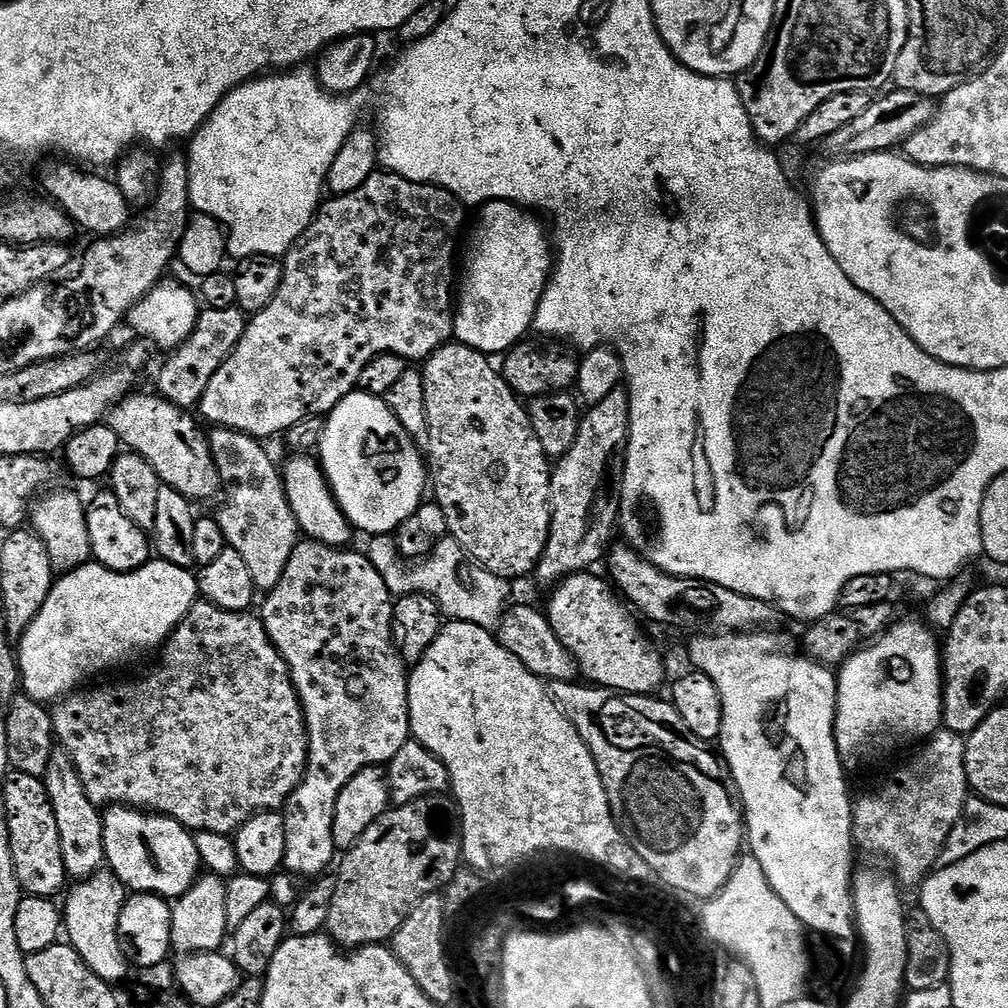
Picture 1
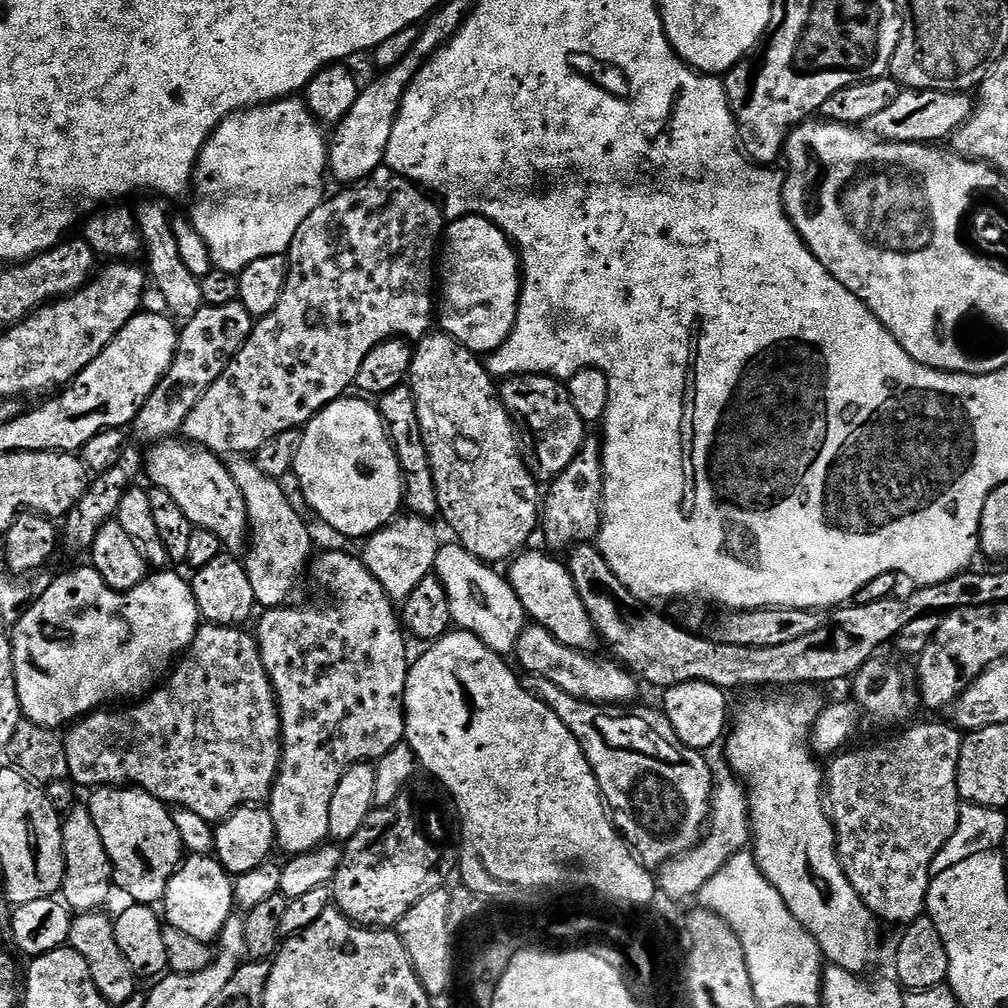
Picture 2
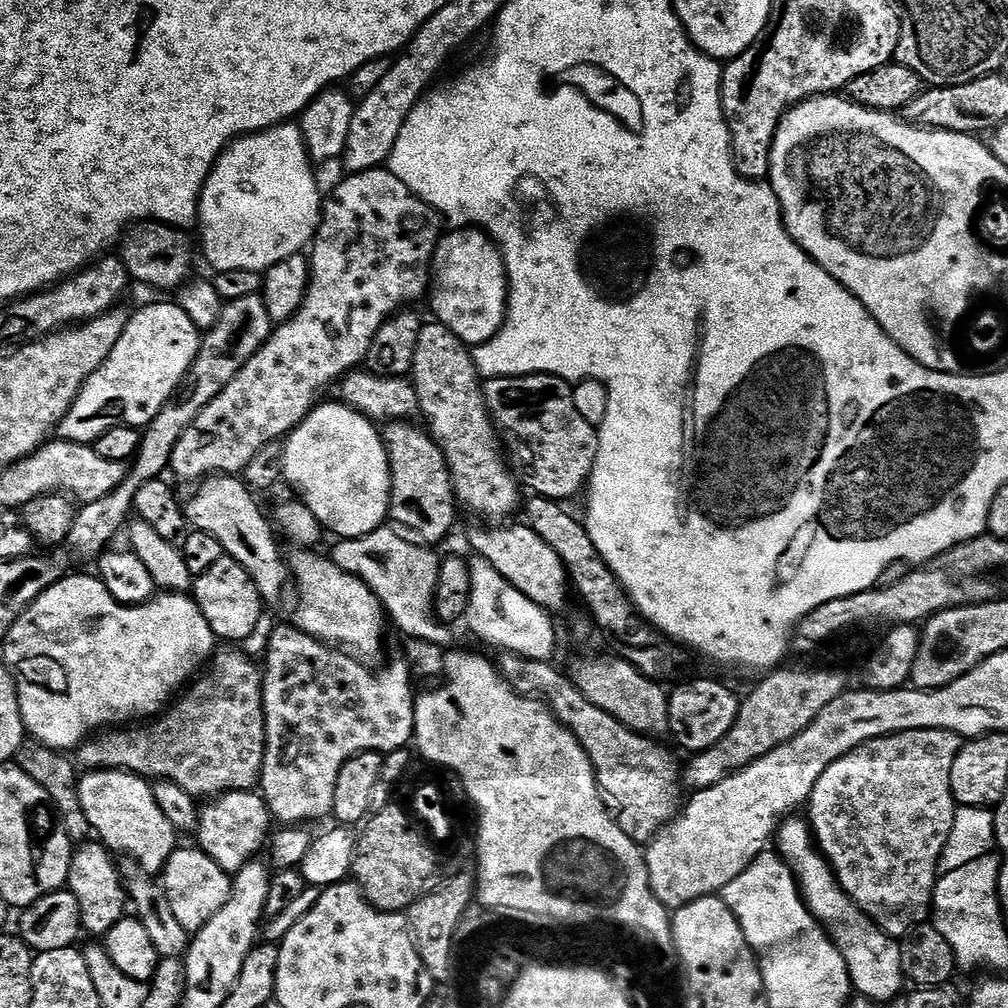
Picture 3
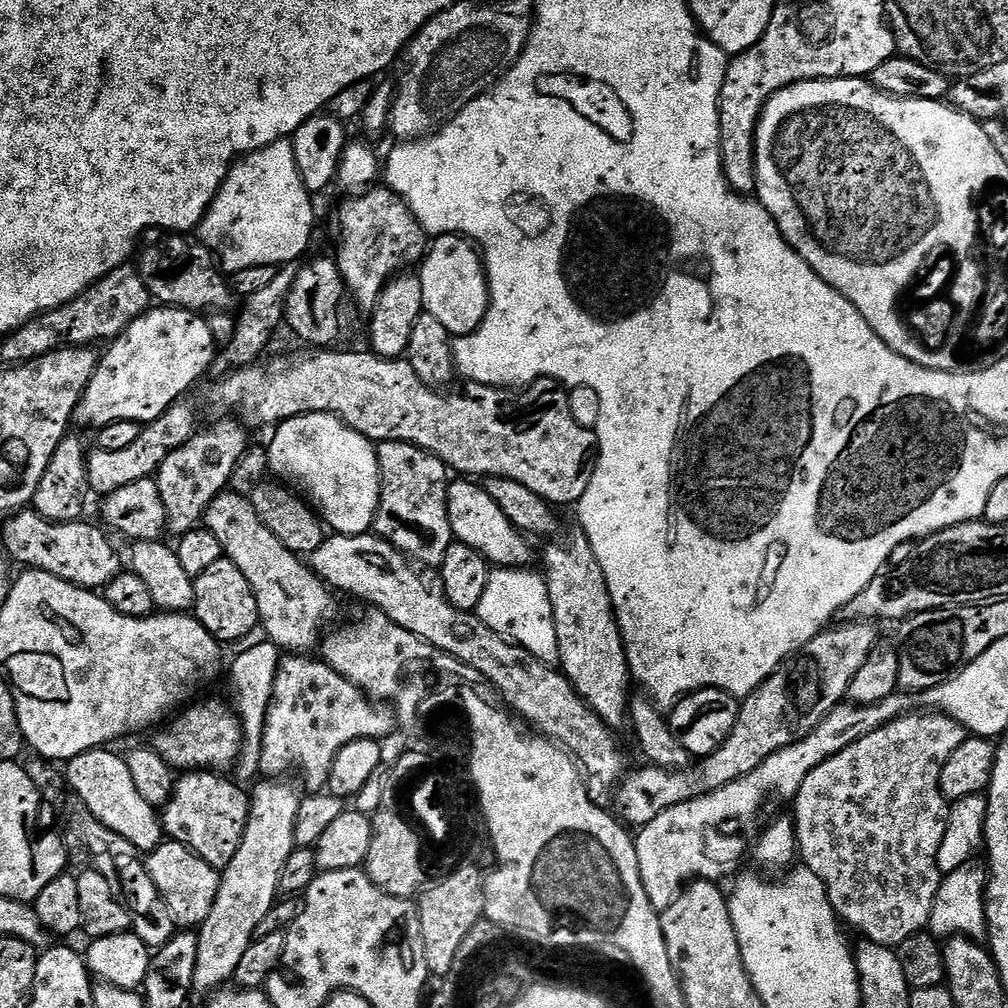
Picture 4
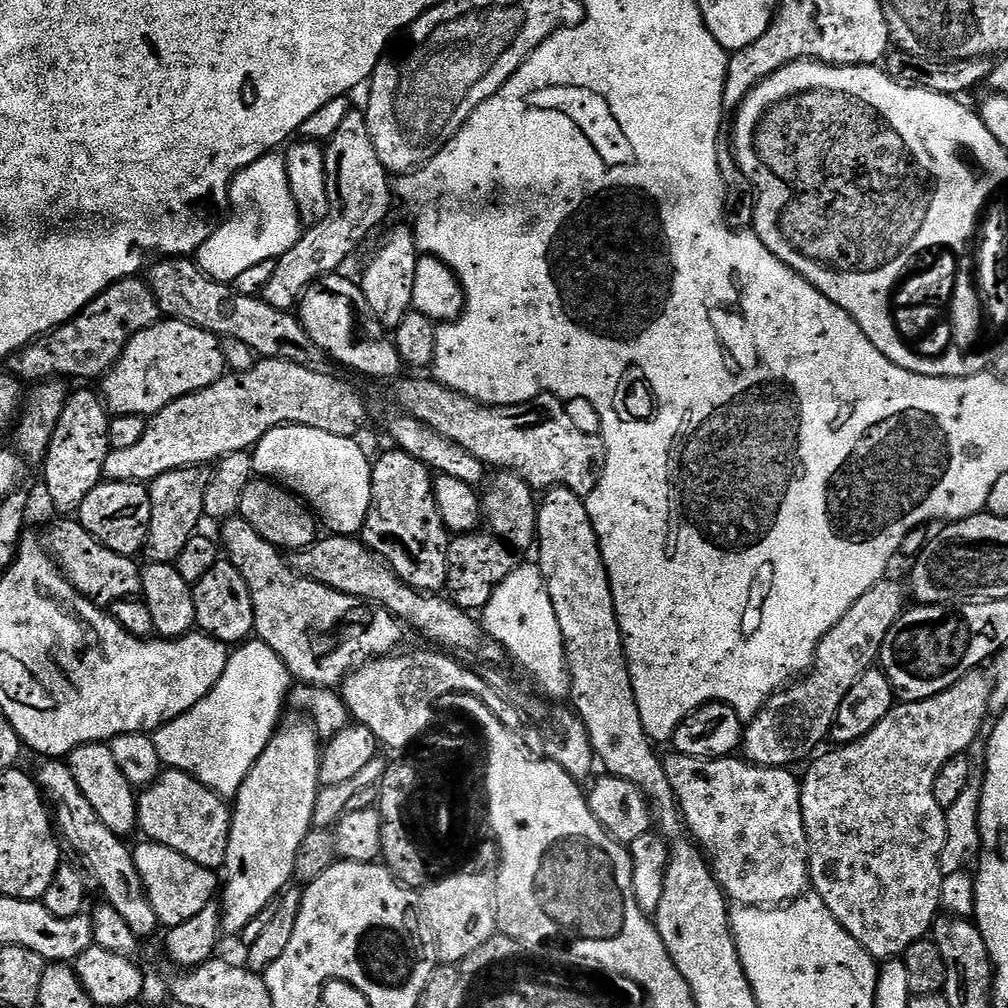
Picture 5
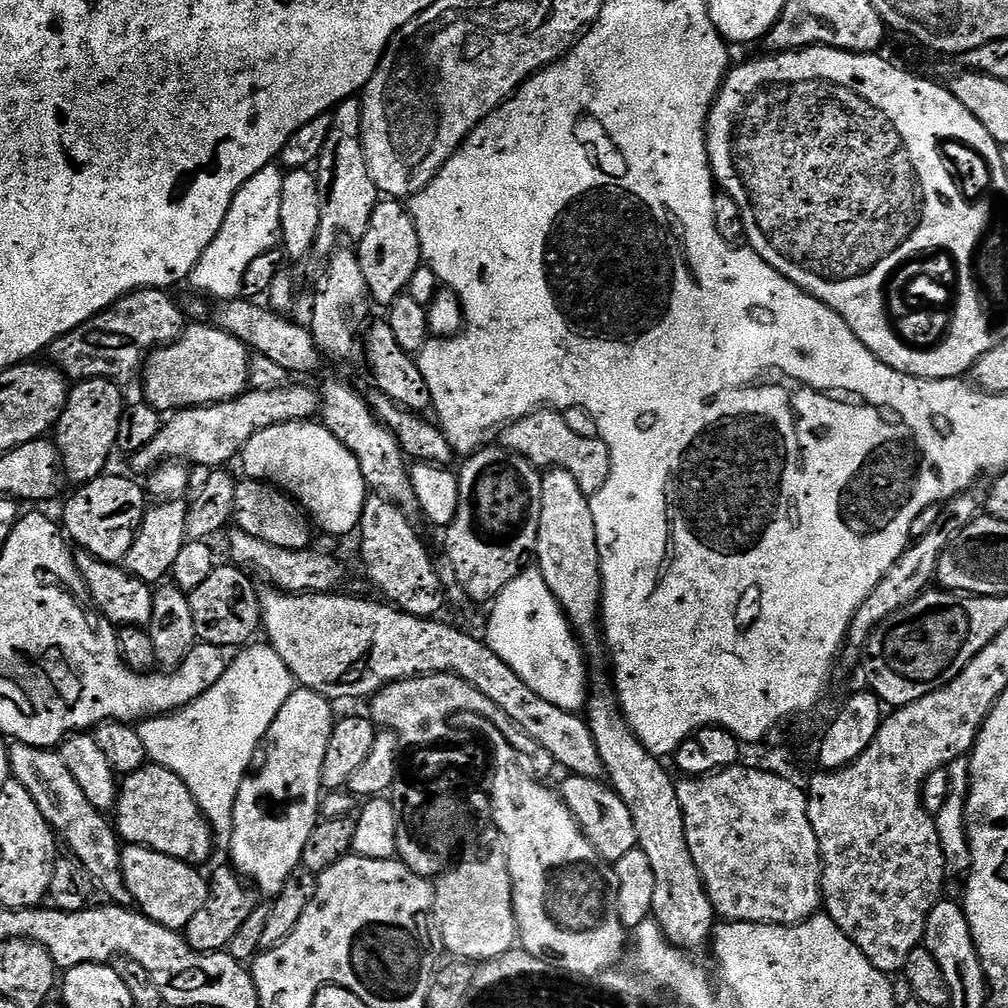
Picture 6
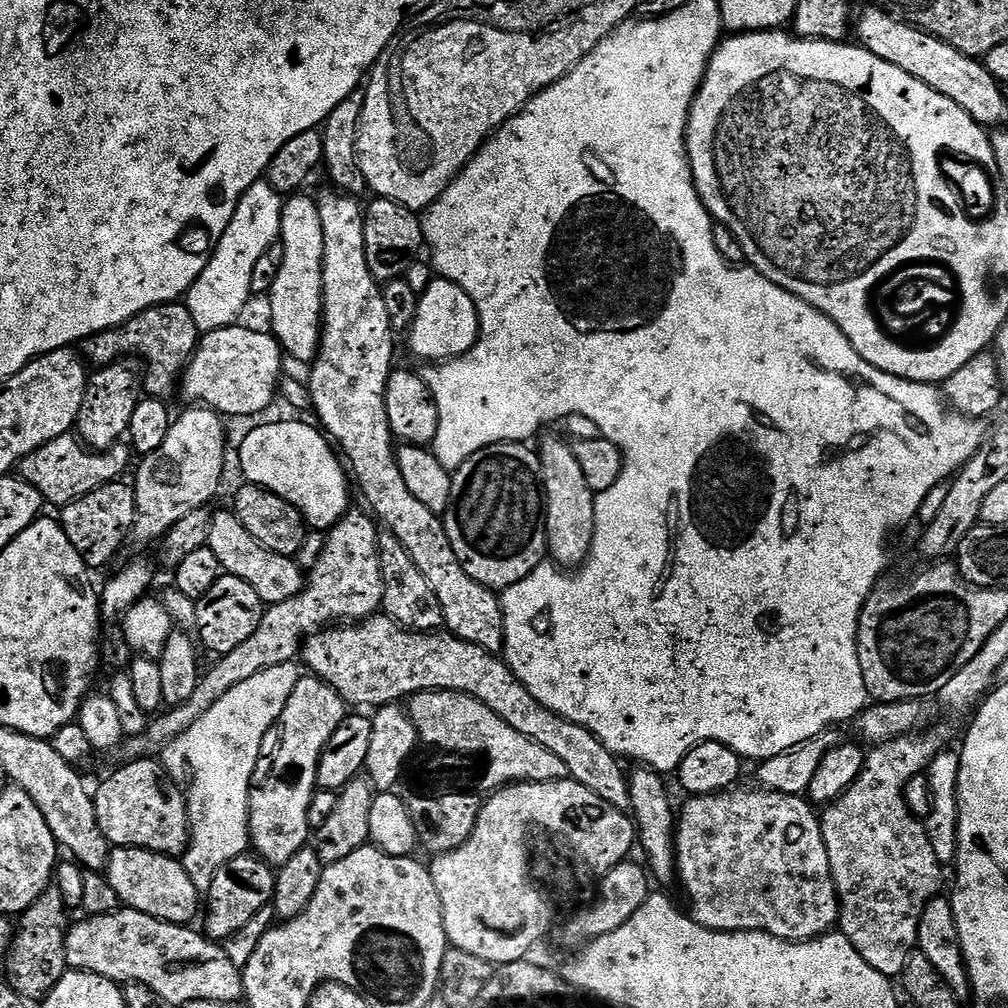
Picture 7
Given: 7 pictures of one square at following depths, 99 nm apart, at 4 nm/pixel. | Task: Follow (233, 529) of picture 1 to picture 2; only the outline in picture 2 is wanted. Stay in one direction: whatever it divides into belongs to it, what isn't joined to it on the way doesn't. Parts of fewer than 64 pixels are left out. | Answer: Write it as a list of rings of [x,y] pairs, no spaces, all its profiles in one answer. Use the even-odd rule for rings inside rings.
[[[240,454],[227,461],[242,498],[246,498],[246,510],[250,525],[250,551],[246,567],[250,586],[254,586],[254,598],[261,609],[283,608],[289,603],[296,583],[309,571],[313,559],[312,536],[304,520],[292,509],[288,496],[279,479],[268,476],[255,459]]]

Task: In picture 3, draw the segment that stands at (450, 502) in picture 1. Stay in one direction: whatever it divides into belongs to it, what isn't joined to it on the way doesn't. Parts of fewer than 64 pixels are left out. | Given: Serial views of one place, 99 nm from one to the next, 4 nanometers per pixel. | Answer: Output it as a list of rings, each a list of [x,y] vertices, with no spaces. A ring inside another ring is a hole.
[[[431,322],[432,324],[425,323],[421,327],[420,333],[418,334],[418,346],[414,349],[414,362],[412,363],[412,370],[410,373],[411,379],[414,381],[414,387],[416,390],[416,402],[419,411],[424,412],[424,416],[428,419],[428,424],[426,423],[427,431],[430,433],[433,440],[435,440],[436,445],[440,447],[440,451],[444,454],[444,461],[447,463],[449,472],[452,473],[452,488],[455,490],[457,503],[468,509],[472,510],[474,513],[490,518],[492,522],[502,522],[509,519],[515,511],[519,511],[522,495],[520,496],[520,486],[515,478],[515,475],[508,469],[508,464],[506,461],[505,453],[502,451],[502,441],[496,431],[496,426],[492,422],[492,417],[488,414],[488,408],[484,405],[484,393],[482,391],[482,377],[476,370],[476,364],[472,361],[472,354],[469,345],[463,344],[463,342],[458,339],[458,337],[450,331],[445,324],[439,322]]]

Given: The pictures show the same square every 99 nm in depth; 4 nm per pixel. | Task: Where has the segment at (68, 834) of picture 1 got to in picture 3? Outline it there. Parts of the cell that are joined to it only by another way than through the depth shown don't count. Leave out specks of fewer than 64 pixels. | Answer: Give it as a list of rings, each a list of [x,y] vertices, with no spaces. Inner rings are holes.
[[[85,842],[73,851],[70,862],[67,891],[72,892],[74,898],[78,898],[81,929],[85,933],[93,932],[97,936],[96,938],[103,937],[126,916],[126,912],[124,912],[126,893],[121,875],[118,873],[118,868],[116,872],[116,866],[112,860],[114,860],[113,853],[109,852],[103,844]]]

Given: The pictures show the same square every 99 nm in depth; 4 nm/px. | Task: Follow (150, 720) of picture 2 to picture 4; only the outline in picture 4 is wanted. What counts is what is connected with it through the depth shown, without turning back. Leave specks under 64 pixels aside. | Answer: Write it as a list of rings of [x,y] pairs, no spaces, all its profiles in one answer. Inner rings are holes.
[[[220,700],[195,704],[185,707],[171,721],[173,724],[169,728],[161,727],[155,733],[155,752],[173,770],[228,770],[224,768],[230,767],[239,758],[240,752],[242,753],[244,730],[240,717]]]

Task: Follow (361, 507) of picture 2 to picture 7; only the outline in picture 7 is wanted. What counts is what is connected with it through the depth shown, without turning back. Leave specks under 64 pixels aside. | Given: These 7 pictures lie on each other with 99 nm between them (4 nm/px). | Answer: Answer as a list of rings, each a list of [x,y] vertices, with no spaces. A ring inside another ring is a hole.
[[[280,420],[254,429],[240,444],[240,468],[247,483],[278,494],[303,514],[309,529],[327,533],[350,511],[350,476],[329,437],[312,424]]]

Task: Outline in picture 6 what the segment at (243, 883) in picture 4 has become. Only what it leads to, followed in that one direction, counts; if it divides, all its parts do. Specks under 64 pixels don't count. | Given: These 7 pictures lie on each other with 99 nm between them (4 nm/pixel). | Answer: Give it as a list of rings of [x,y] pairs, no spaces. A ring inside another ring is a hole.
[[[293,690],[268,731],[268,757],[260,773],[245,776],[238,790],[230,864],[261,897],[276,897],[286,886],[286,878],[301,867],[302,849],[321,819],[322,758],[326,758],[326,746],[337,722],[332,708],[333,701],[314,690]]]

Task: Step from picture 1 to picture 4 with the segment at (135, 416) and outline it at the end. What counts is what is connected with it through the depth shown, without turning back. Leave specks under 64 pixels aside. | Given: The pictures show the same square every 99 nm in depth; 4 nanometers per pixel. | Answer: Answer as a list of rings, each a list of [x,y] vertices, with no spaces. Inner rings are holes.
[[[231,490],[221,492],[204,512],[202,524],[218,538],[226,559],[246,574],[246,582],[250,582],[250,590],[254,590],[254,602],[258,602],[259,627],[268,635],[265,637],[285,653],[311,653],[311,648],[321,643],[327,624],[336,616],[337,597],[333,589],[318,579],[297,553],[282,546],[282,542],[266,530],[247,496]]]

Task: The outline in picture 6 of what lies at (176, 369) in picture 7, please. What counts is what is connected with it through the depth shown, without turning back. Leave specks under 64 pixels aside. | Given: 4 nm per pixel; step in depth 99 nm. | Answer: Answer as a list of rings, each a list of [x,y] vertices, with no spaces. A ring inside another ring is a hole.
[[[138,288],[135,292],[127,292],[122,299],[114,302],[105,312],[100,312],[94,318],[82,322],[82,326],[57,336],[55,342],[46,349],[46,356],[49,356],[47,359],[51,367],[59,370],[72,382],[90,378],[106,378],[127,386],[135,376],[137,379],[148,353],[153,348],[173,344],[185,330],[185,309],[179,308],[168,296],[171,295],[162,288]]]

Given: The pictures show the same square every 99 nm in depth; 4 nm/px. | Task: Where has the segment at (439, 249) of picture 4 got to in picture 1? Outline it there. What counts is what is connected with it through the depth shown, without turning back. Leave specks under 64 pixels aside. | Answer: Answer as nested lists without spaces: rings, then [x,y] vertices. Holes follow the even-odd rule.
[[[492,200],[479,209],[480,217],[472,228],[468,249],[463,249],[464,273],[458,276],[458,295],[454,300],[454,336],[459,343],[470,346],[475,352],[507,353],[525,339],[533,327],[538,302],[548,284],[554,267],[554,248],[550,236],[535,220],[531,211],[504,200]]]

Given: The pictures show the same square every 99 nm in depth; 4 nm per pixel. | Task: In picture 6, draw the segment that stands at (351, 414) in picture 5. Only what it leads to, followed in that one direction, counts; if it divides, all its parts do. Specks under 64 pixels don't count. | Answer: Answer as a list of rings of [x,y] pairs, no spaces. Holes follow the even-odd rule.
[[[292,382],[276,390],[249,390],[233,400],[223,400],[201,408],[182,408],[161,423],[154,442],[131,453],[131,471],[150,474],[165,462],[187,462],[192,466],[201,464],[204,470],[223,469],[235,456],[237,459],[243,453],[246,442],[250,442],[254,434],[270,426],[289,424],[295,420],[312,420],[319,413],[321,399],[317,389],[315,392],[304,384]]]

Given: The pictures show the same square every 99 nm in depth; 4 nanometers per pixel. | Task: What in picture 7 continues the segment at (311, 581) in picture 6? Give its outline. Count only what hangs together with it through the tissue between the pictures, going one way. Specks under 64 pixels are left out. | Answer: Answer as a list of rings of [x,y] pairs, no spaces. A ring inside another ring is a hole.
[[[235,511],[212,512],[206,546],[214,550],[214,558],[218,558],[221,569],[229,576],[242,578],[242,582],[246,582],[254,589],[254,594],[258,594],[258,598],[265,606],[286,602],[304,589],[305,569],[301,568],[293,557],[266,550],[266,546],[259,544],[250,534],[250,530],[246,530],[246,526],[238,522]]]

